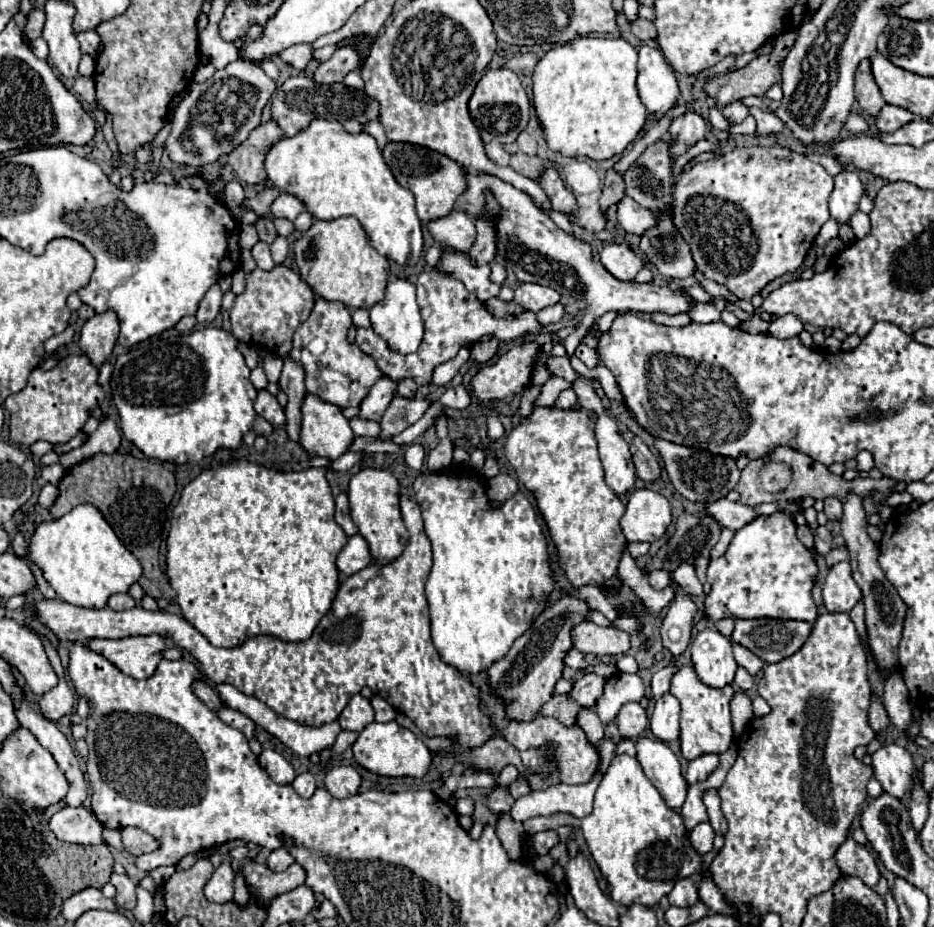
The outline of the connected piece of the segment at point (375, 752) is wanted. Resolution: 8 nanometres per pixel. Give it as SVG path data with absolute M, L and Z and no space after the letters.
M397 721L369 723L353 743L353 755L355 755L355 761L365 769L377 775L389 775L389 777L403 777L403 775L421 777L429 771L429 765L431 765L431 751L423 745L423 741L413 731L399 727Z

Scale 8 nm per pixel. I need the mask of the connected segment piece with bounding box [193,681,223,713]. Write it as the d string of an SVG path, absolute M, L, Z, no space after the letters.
M197 681L195 683L195 695L213 711L213 713L217 713L221 707L223 707L223 703L221 703L221 699L219 699L219 695L209 687L209 685L205 685L203 681Z

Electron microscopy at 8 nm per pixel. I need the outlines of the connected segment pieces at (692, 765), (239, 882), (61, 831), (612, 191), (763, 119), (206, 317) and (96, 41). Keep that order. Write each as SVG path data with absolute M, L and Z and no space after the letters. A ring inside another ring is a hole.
M715 753L701 755L701 757L693 759L693 761L689 761L689 769L687 769L685 781L687 781L689 785L701 783L701 781L705 781L717 767L719 767L719 755L715 755Z
M241 873L235 875L235 901L239 905L245 905L249 901L249 891L247 891L247 885L245 885L245 879Z
M63 807L49 819L49 829L57 839L79 845L101 845L103 825L85 807Z
M609 169L607 171L607 177L603 181L603 195L599 199L601 203L601 209L607 211L609 205L615 205L625 193L625 183L623 183L623 177L615 171L615 169Z
M749 107L749 113L753 115L758 124L756 133L759 135L777 135L779 134L779 131L783 129L783 121L779 121L779 119L777 119L777 115L773 113L765 112L758 107ZM759 125L761 125L761 127L765 127L765 131L763 131L763 133L759 131Z
M213 285L213 287L209 289L209 293L203 297L201 305L199 305L199 311L197 311L197 315L195 315L197 321L199 321L201 325L209 325L209 323L217 317L219 307L221 307L221 289L219 289L219 285Z
M83 31L83 33L79 33L77 41L81 43L81 51L91 55L91 57L97 57L97 53L101 51L101 37L95 31Z

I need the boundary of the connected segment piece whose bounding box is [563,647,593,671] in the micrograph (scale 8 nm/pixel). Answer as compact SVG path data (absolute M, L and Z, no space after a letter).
M571 647L571 651L567 651L567 655L563 657L563 663L567 665L567 667L571 667L571 669L581 669L581 667L587 667L589 671L593 671L593 667L589 665L589 663L585 663L585 659L583 659L583 655L579 653L579 651L575 651L575 647Z

